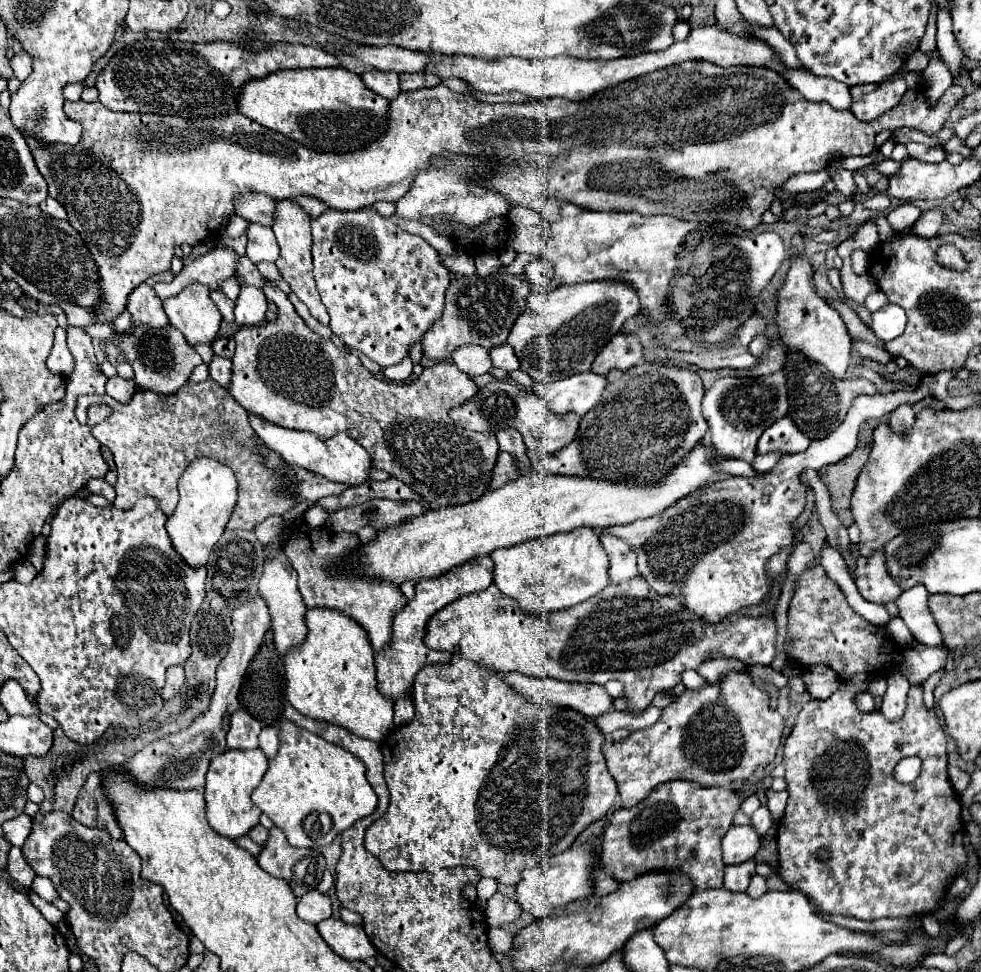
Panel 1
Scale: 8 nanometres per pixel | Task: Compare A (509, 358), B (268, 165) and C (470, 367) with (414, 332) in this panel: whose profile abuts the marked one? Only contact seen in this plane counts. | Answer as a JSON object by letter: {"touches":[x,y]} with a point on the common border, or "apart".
{"A":"apart","B":{"touches":[347,210]},"C":"apart"}

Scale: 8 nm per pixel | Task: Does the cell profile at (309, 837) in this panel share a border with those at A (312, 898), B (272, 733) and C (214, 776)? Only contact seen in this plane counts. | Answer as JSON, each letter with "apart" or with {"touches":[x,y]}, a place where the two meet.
{"A":"apart","B":{"touches":[279,743]},"C":{"touches":[257,786]}}

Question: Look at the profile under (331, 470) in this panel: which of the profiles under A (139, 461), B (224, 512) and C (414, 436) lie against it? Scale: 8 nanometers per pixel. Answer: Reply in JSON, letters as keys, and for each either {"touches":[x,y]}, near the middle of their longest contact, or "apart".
{"A":{"touches":[318,474]},"B":"apart","C":{"touches":[316,434]}}

